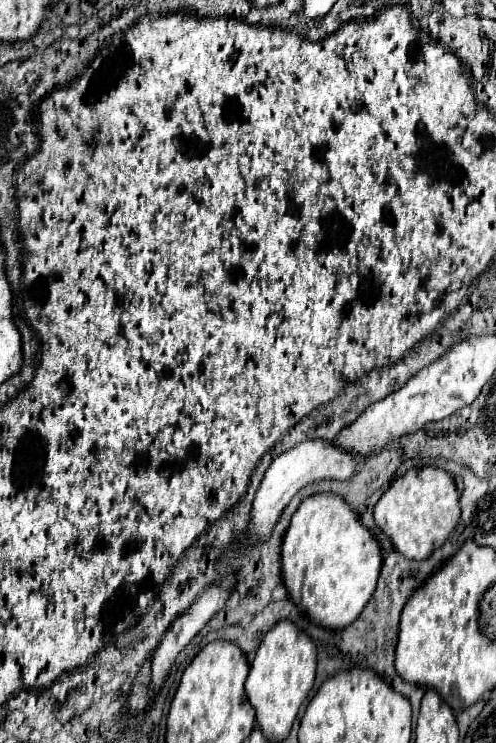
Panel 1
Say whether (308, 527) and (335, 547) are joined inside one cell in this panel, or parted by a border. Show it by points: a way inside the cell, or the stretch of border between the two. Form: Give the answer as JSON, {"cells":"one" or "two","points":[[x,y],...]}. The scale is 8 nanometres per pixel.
{"cells":"one","points":[[314,542]]}

